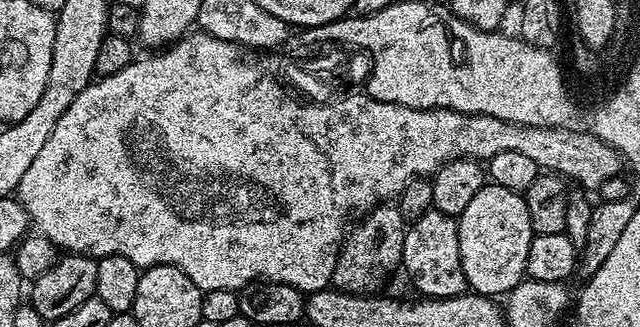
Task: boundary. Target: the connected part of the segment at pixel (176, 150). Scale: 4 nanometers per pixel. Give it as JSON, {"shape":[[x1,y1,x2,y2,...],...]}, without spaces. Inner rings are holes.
{"shape":[[198,30,186,34,167,50,159,51,159,56,151,60,135,59,120,74,112,74,95,79,80,95,60,114,60,122,48,134,40,154,28,166,24,178,20,178,16,196,24,205,29,219,39,233,48,237,59,249,69,250,74,254,85,254,95,258,103,256,123,256,128,258,140,270,157,264,176,266,196,282,203,293,214,290,237,290,253,280,271,280,284,282,298,289,303,294,318,292,331,287,334,268,338,256,342,253,343,243,348,235,350,216,365,214,383,202,393,201,401,196,413,180,429,177,453,160,476,160,489,162,493,156,504,150,520,150,528,154,539,169,561,174,571,181,579,180,584,187,597,190,608,178,622,176,624,157,611,144,597,140,587,131,569,132,566,126,560,128,526,128,522,124,504,122,491,116,476,116,469,112,457,112,451,108,409,108,384,100,377,100,369,94,335,98,329,104,307,102,292,94,289,96,264,69,250,60,238,57,239,45,232,41,222,41,208,33]]}

